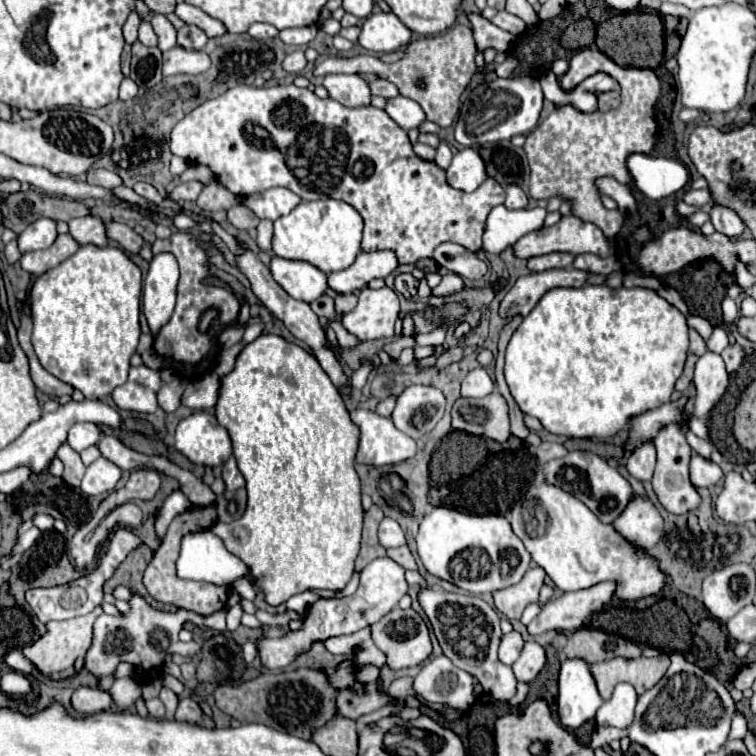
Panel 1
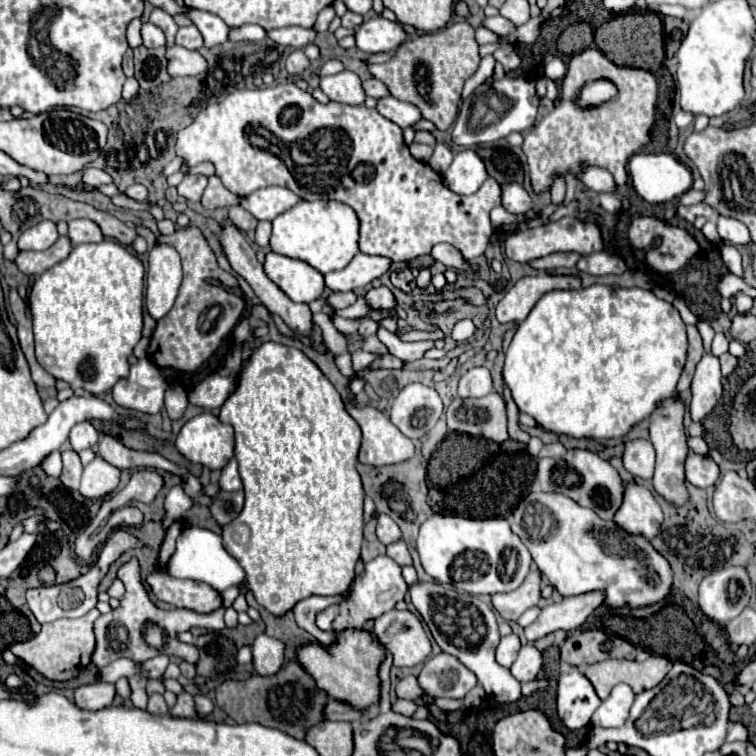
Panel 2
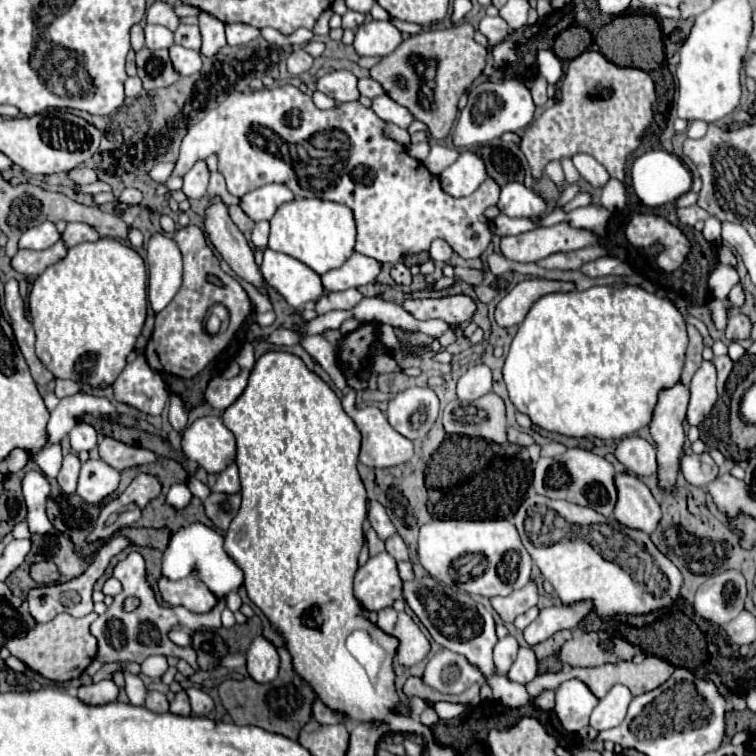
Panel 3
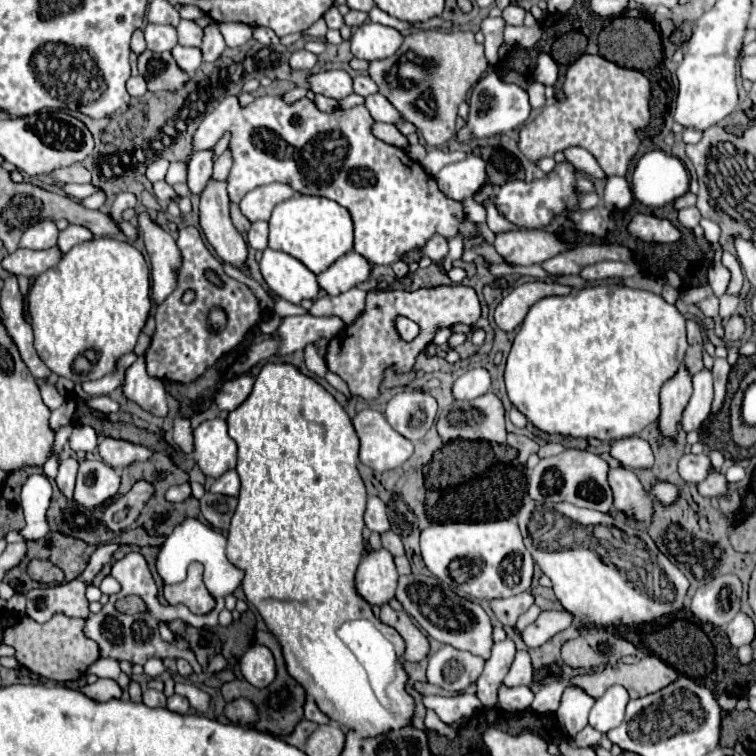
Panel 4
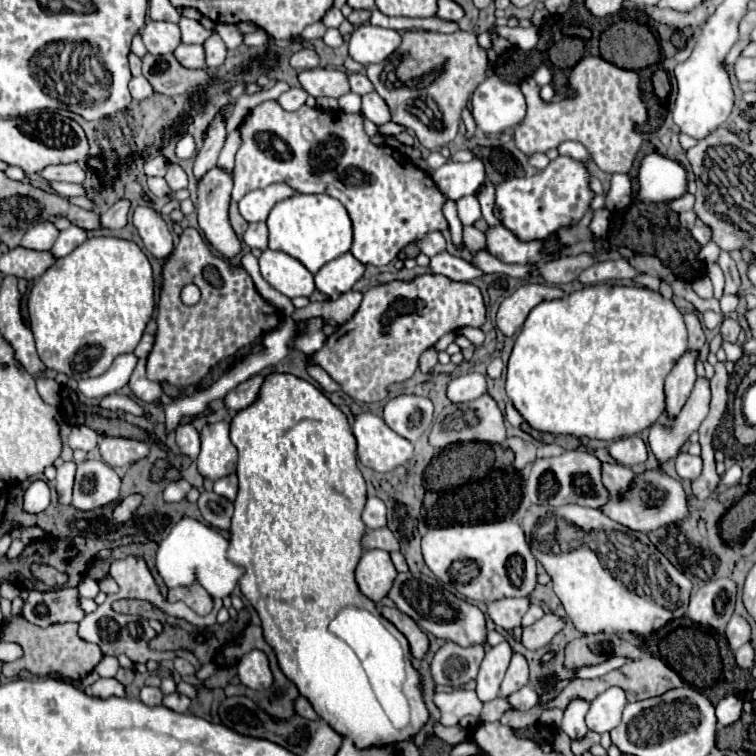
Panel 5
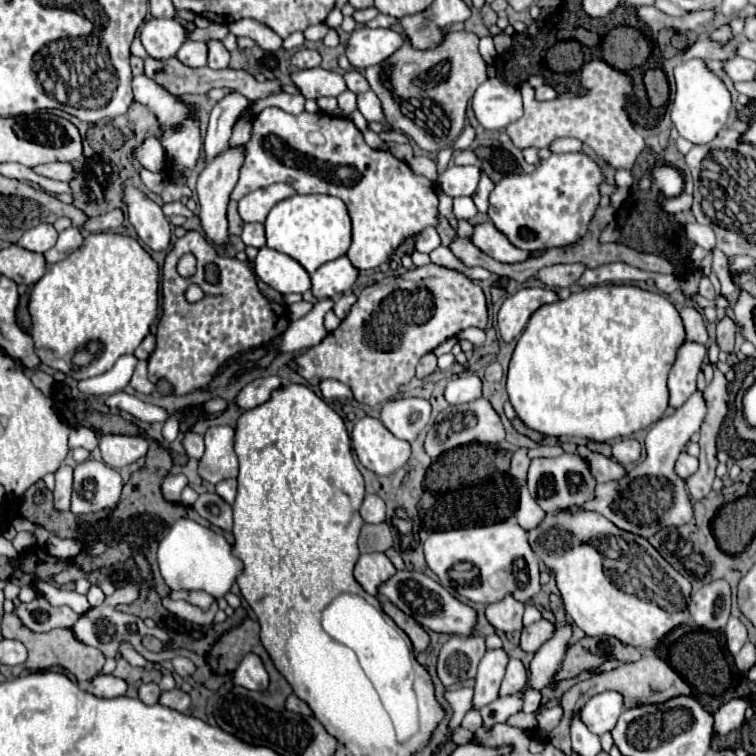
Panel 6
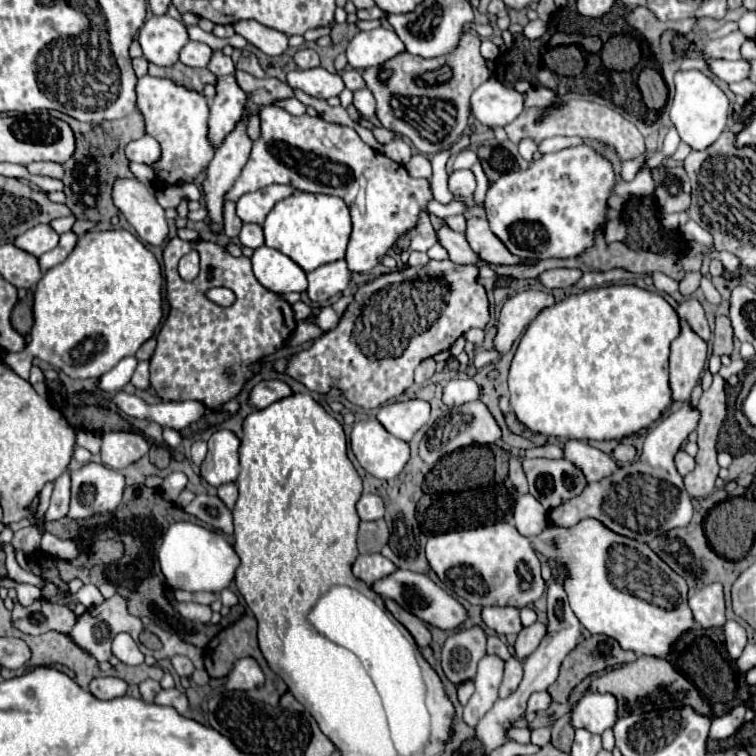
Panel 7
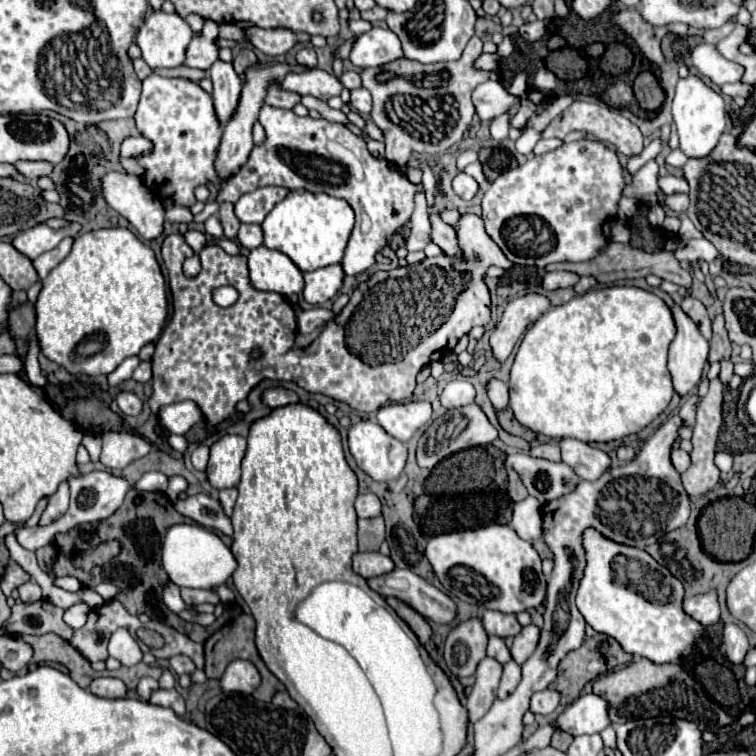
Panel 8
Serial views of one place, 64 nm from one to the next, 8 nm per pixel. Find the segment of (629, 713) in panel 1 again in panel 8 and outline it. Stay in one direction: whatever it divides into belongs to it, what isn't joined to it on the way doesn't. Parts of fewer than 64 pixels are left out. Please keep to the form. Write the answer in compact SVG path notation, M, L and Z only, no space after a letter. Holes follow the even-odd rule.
M596 694L580 696L556 720L556 728L572 736L596 734L596 732L602 732L610 724L612 722L608 716L608 700Z

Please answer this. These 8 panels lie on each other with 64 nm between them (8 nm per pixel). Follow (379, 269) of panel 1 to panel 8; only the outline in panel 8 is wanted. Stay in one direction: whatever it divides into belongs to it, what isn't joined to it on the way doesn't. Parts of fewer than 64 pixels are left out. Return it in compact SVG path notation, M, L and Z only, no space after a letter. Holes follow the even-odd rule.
M332 264L318 268L314 272L306 272L304 280L306 280L304 298L310 304L324 304L342 288L344 270L342 264Z

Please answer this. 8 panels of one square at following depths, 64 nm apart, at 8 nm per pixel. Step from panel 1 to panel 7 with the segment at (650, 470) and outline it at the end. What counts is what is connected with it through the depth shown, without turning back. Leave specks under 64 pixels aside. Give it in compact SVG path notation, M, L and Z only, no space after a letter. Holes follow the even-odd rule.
M618 444L612 452L612 456L618 460L618 462L632 462L636 458L636 448L632 444Z

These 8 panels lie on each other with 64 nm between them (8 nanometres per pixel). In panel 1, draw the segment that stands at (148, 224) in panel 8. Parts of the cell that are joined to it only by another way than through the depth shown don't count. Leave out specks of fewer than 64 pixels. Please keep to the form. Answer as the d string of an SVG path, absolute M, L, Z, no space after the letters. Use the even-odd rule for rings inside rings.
M158 254L150 262L150 270L144 280L142 290L142 312L148 320L152 336L168 324L174 304L176 304L176 284L178 284L176 258L172 254Z

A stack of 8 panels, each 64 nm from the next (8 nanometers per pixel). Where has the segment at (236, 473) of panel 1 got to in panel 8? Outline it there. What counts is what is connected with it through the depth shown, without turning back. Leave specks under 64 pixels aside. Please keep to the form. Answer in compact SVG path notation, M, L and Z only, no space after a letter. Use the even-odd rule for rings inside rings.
M224 488L224 490L220 490L220 502L222 502L224 512L226 512L228 516L232 514L232 508L234 508L236 496L238 496L238 490L236 490L236 488Z

